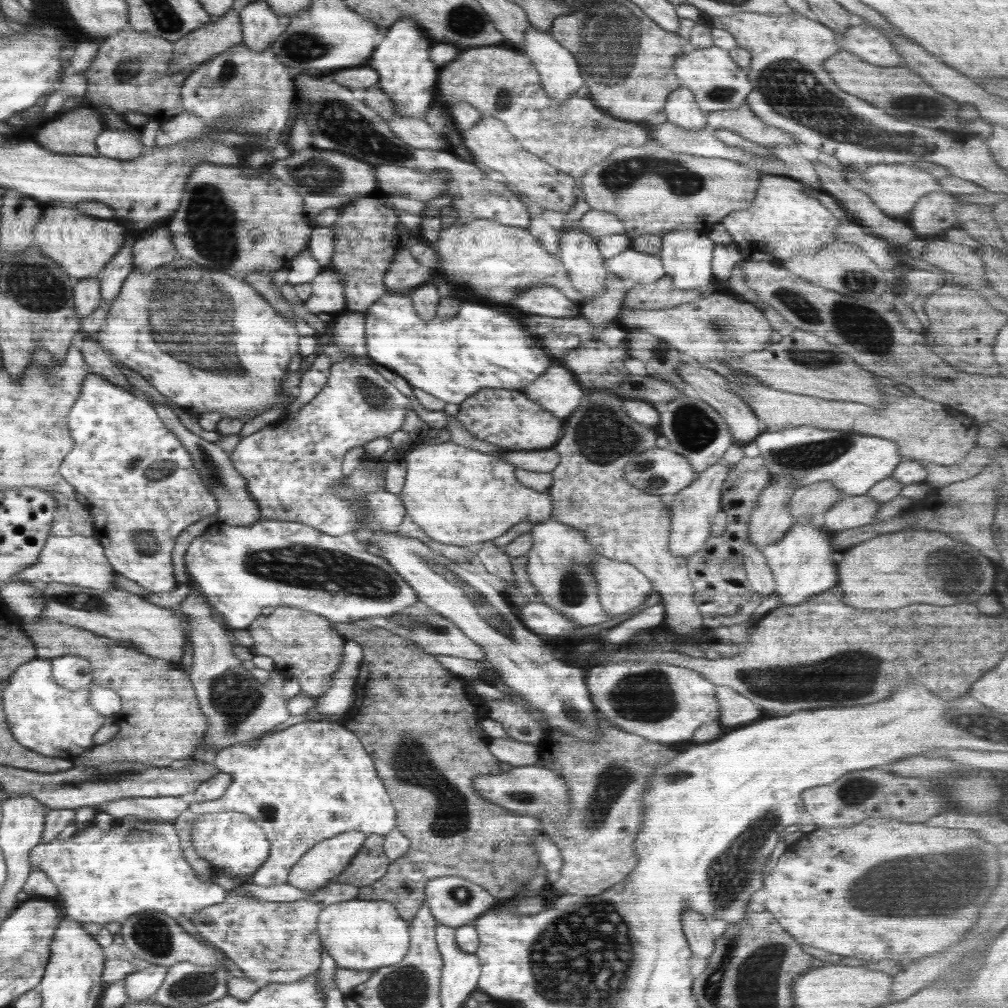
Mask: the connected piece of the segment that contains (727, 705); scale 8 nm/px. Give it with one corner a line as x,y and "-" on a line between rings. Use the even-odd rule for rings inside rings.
716,685
716,698
720,706
719,724
738,726
760,716
760,707
730,686

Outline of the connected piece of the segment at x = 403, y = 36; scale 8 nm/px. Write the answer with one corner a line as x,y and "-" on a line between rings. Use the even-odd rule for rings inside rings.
404,16
402,20
396,20
383,35
382,42
374,49
368,64
378,74
378,84
382,92
388,94
388,98
394,104
394,113
406,118
423,118
428,112
432,100
434,100
434,86
438,68
428,56
433,41

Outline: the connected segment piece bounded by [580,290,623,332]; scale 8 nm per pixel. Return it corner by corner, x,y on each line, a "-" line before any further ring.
608,290
603,291
603,294
596,299
580,305
581,316
586,318
590,324
594,324
594,328
598,328
602,332
604,328
609,328
609,325
619,321
622,301
623,298
612,298

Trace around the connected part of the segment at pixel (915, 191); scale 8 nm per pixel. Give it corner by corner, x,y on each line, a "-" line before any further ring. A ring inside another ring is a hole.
912,163
870,166
864,173
864,180
868,184
866,194
872,198
872,202
878,204
878,208
884,214
890,214
890,216
909,214
922,196
930,192
943,190
940,184
936,182
934,176
914,166

